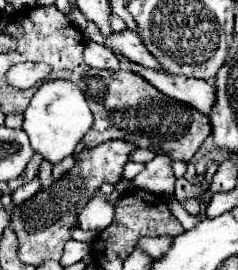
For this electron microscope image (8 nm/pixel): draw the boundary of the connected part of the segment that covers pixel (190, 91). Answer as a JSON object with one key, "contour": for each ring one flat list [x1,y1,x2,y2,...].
{"contour":[[117,55,117,57,127,61,129,71,141,75,155,89,159,89,163,95,169,95,171,99,179,99,181,103,189,103,191,107,197,107,197,111,209,115,209,107,213,107,213,87,207,81,177,77,171,73,163,73,163,71,155,71,155,69,137,65,121,55]]}

